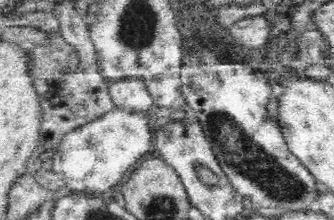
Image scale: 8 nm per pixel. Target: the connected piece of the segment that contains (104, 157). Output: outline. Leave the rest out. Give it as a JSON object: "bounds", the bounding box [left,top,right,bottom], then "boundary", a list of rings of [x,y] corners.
{"bounds":[52,106,154,192],"boundary":[[[115,106],[93,122],[64,135],[52,153],[52,170],[65,182],[65,186],[78,192],[106,192],[112,190],[126,170],[138,160],[154,151],[154,129],[146,110],[130,110]]]}

